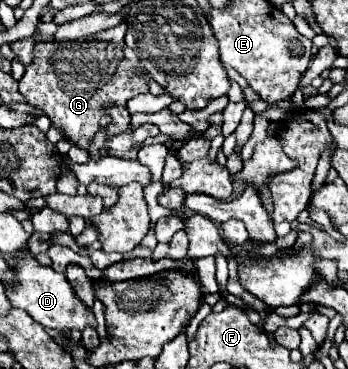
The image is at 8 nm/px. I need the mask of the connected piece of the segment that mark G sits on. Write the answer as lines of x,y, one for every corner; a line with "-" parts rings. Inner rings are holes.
122,22
90,38
60,44
54,40
40,40
34,46
32,64
18,82
26,104
48,114
52,126
84,150
90,148
96,132
106,132
106,136
124,132
130,126
126,102
138,94
148,94
150,90
148,78
136,74
136,68
142,70
136,52
124,44
126,28
126,22
-
102,116
110,116
112,122
100,126

